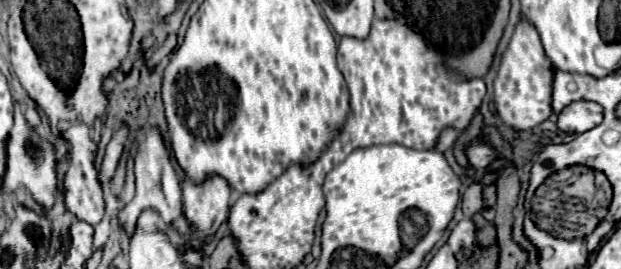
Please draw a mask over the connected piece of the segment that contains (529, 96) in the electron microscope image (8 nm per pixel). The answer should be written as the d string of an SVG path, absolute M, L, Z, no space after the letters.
M522 17L502 55L502 65L494 81L494 105L504 125L516 131L528 131L546 121L552 115L552 79L554 67L542 47L540 35L534 25Z

